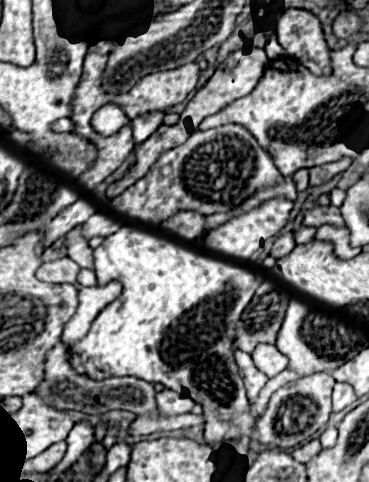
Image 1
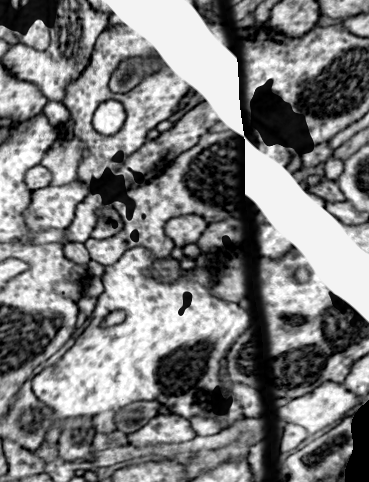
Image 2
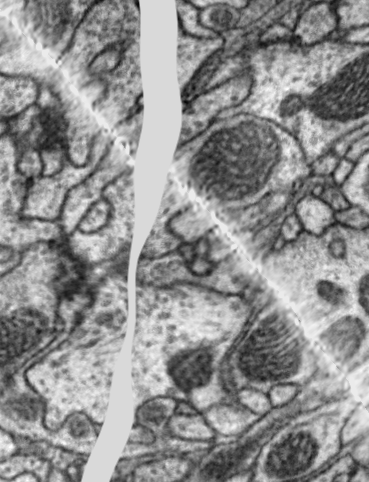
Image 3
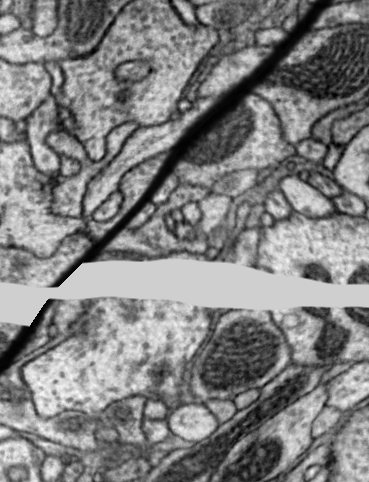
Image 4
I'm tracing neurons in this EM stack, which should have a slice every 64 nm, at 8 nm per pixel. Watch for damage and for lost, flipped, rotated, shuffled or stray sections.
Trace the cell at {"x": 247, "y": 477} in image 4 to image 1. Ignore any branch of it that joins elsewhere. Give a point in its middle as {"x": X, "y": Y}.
{"x": 279, "y": 428}

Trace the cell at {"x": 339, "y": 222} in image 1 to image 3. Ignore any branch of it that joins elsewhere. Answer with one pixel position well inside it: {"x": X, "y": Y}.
{"x": 334, "y": 197}

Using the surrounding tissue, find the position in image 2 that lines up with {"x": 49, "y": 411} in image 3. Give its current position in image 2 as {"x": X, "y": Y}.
{"x": 48, "y": 423}

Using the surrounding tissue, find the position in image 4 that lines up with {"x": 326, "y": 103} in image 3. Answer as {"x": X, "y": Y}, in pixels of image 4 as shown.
{"x": 307, "y": 82}

